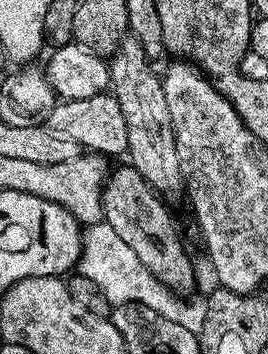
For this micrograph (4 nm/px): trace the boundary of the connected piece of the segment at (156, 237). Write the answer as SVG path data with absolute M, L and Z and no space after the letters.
M133 166L118 168L109 173L102 188L102 215L108 226L116 230L122 241L135 250L140 262L160 283L169 286L190 284L194 280L194 264L178 237L178 228L166 209L167 201Z

